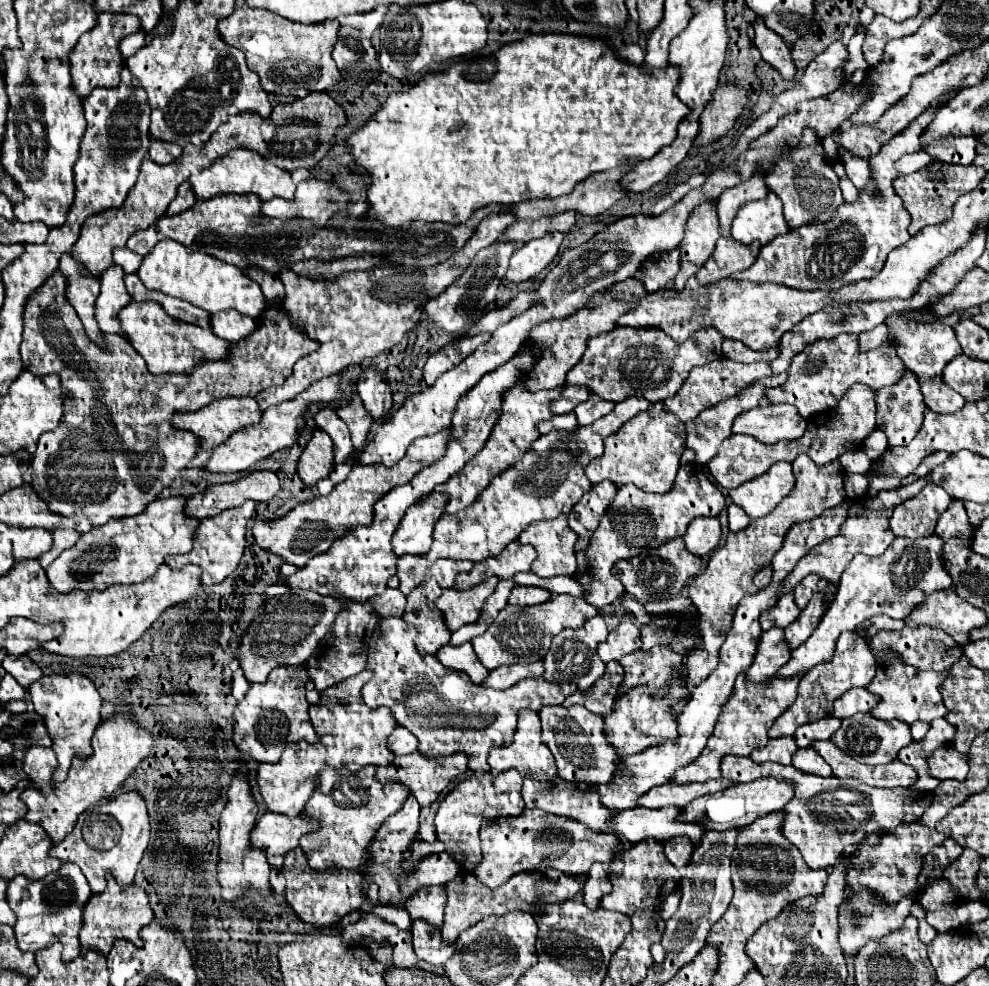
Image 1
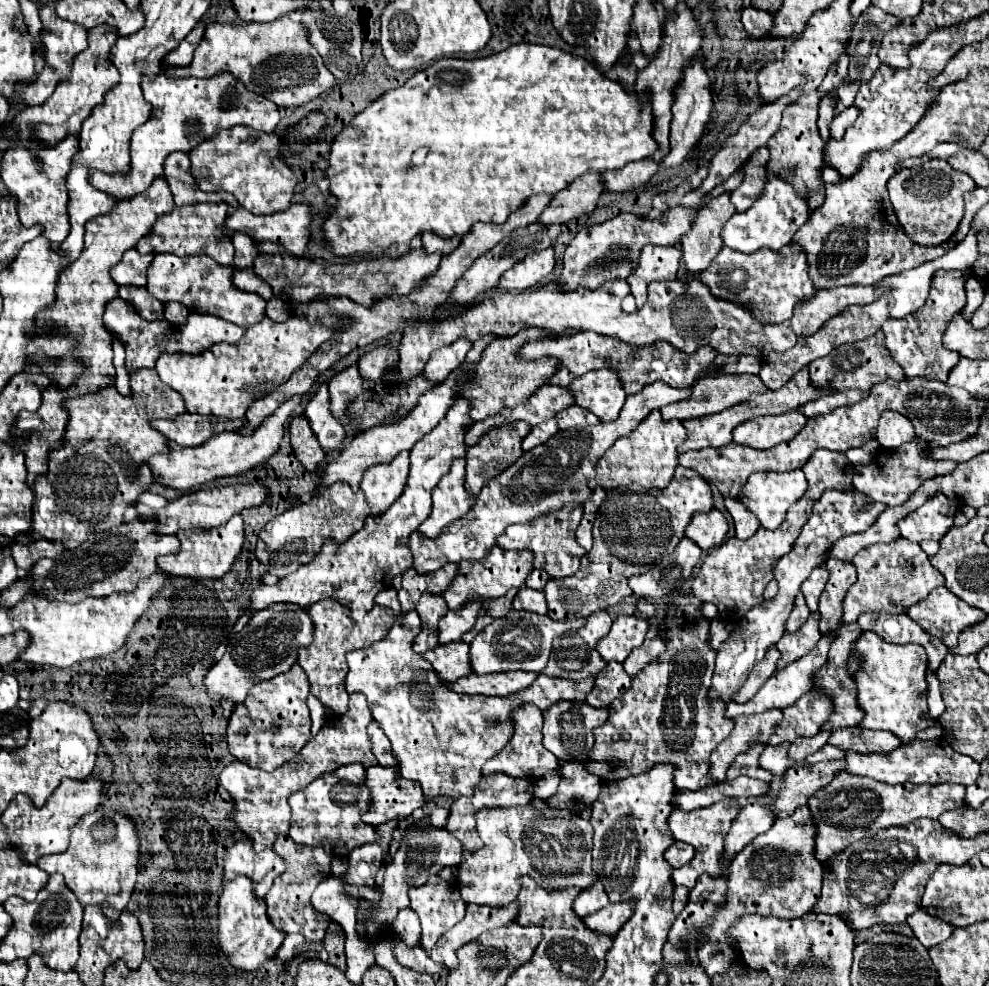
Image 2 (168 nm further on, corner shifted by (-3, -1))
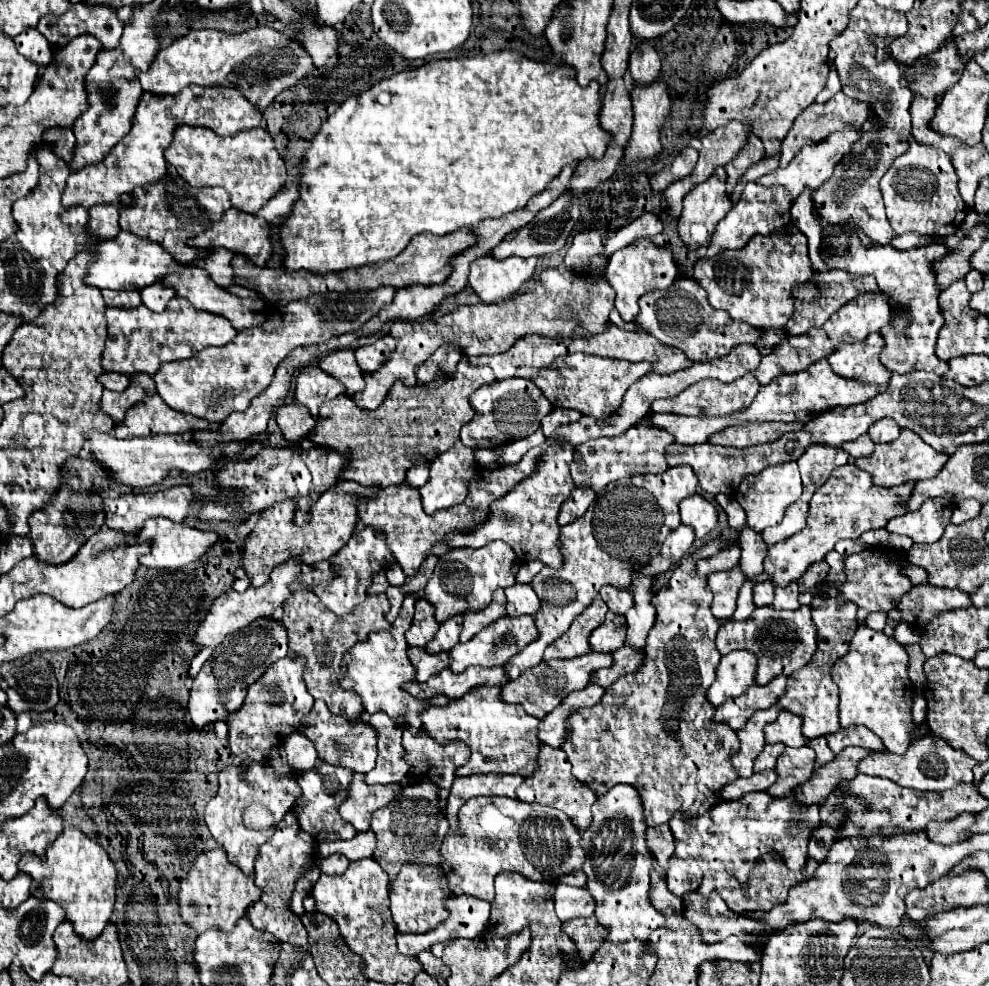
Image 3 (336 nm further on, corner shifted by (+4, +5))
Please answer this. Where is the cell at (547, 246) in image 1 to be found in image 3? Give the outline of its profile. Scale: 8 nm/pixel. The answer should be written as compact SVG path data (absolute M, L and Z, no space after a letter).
M491 256L477 258L471 264L469 286L483 302L505 300L517 294L521 286L531 278L537 258L509 256L505 260L495 260Z

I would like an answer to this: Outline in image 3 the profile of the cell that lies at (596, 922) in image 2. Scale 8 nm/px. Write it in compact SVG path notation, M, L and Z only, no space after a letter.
M595 916L575 918L575 920L569 920L569 922L564 923L561 930L575 943L579 958L583 962L591 960L593 952L599 948L599 944L603 944L603 936L607 934L607 928L599 926Z

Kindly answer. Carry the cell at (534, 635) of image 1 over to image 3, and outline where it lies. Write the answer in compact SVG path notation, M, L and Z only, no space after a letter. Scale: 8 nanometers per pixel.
M519 616L519 618L503 618L499 620L499 624L493 624L491 628L487 628L487 632L479 632L479 636L475 636L475 640L469 640L465 644L457 644L451 652L451 664L449 668L459 674L469 666L503 666L511 656L515 656L515 652L521 652L531 640L537 638L537 628L531 616Z

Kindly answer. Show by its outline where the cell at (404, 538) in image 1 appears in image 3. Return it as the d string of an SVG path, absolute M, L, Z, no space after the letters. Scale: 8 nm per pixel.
M461 440L437 456L435 462L431 462L431 476L427 484L419 488L425 512L431 514L461 504L467 496L467 486L475 468L473 450L465 448Z

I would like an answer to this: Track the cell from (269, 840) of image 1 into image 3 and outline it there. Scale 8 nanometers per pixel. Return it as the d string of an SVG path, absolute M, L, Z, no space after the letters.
M221 848L209 850L205 854L199 854L187 872L187 876L179 884L179 914L185 924L195 928L197 934L217 928L221 932L231 932L235 928L237 920L245 916L247 908L259 900L261 890L253 884L251 876L243 876L239 868L235 868L221 852Z

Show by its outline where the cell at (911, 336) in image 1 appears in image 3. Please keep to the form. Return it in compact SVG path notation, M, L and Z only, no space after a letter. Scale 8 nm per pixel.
M825 226L821 232L819 254L825 260L827 268L845 270L851 276L865 276L865 274L875 276L879 288L885 290L887 294L893 294L893 306L907 308L911 314L911 324L901 334L897 334L891 324L887 324L881 330L881 336L887 342L887 348L881 352L883 366L889 372L899 372L899 374L907 374L911 370L927 370L927 372L937 372L939 376L945 376L949 372L949 364L935 356L935 342L937 342L937 334L943 326L943 316L939 316L939 300L937 300L939 290L935 288L935 272L931 272L931 264L935 260L939 260L939 256L943 256L943 252L947 252L947 248L939 242L931 242L927 246L899 252L899 250L895 250L891 246L883 246L883 244L867 246L861 242L859 234L855 230L851 230L849 240L845 244L845 252L833 254L831 248L835 244L831 238L837 238L841 234L845 234L845 230L841 226L835 226L835 228Z

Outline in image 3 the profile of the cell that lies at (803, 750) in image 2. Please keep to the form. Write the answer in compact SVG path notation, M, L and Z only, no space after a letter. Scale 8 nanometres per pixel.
M807 746L803 748L787 748L785 754L777 760L779 780L767 790L775 796L787 796L793 788L811 778L815 764L815 752Z

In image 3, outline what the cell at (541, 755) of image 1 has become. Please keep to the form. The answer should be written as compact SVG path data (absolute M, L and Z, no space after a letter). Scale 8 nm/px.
M479 686L465 696L451 700L447 706L427 706L421 714L423 732L439 744L461 740L469 746L469 760L455 770L455 776L473 774L519 774L531 776L537 768L539 718L529 716L519 704L507 704L501 698L501 686Z

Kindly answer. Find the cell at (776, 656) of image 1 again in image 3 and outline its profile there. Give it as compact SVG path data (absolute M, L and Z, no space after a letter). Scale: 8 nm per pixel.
M747 650L727 654L721 658L715 674L717 678L707 690L707 700L717 708L727 698L737 698L755 684L755 654Z

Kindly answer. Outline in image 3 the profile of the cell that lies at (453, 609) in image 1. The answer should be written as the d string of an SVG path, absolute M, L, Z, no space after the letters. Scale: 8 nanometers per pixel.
M453 616L451 620L443 622L439 626L437 636L425 646L429 654L439 654L439 652L449 652L457 642L459 642L459 632L463 626L463 616Z

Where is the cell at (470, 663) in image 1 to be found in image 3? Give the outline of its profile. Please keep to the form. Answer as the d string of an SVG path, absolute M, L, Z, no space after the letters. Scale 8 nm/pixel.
M409 648L409 660L415 668L415 680L417 682L427 682L431 676L439 674L443 668L449 666L447 654L427 656L427 652L423 648Z

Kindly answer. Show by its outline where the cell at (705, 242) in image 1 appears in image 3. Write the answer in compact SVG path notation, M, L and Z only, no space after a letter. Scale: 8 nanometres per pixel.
M717 168L713 172L713 176L709 176L705 182L697 184L691 188L691 192L685 196L683 200L683 214L679 218L679 236L681 240L687 244L689 252L697 252L699 256L703 256L705 248L707 248L707 240L711 240L711 232L715 230L715 224L731 210L731 200L727 196L727 188L725 188L725 168Z

